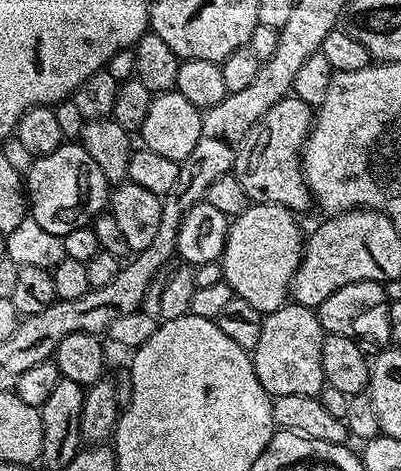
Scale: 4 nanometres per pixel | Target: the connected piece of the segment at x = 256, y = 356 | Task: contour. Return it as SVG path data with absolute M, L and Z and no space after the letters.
M288 301L283 307L267 312L262 321L262 333L258 337L258 345L250 352L252 364L258 373L258 381L262 381L262 389L266 389L273 397L299 394L319 396L320 390L326 385L322 373L322 345L325 334L319 314L313 308L301 303Z

